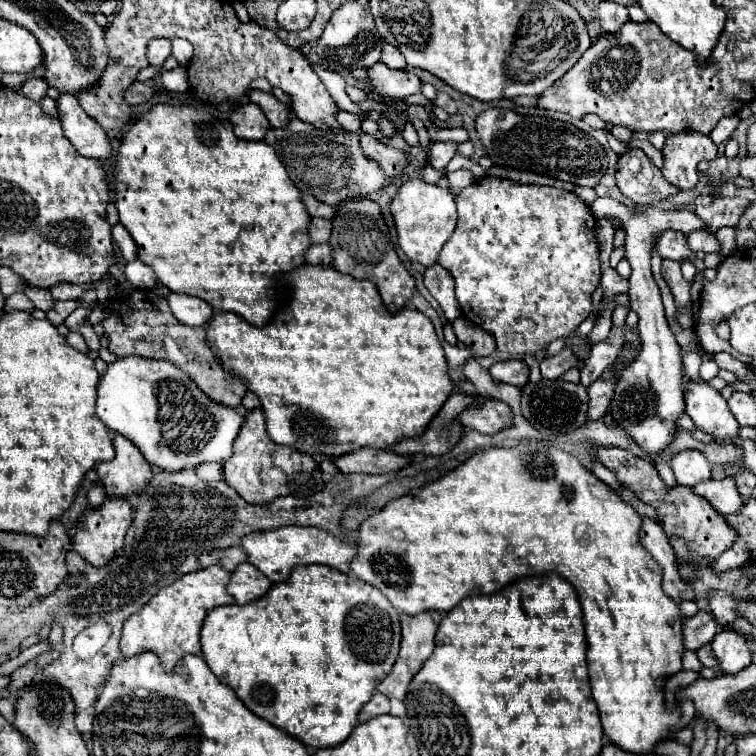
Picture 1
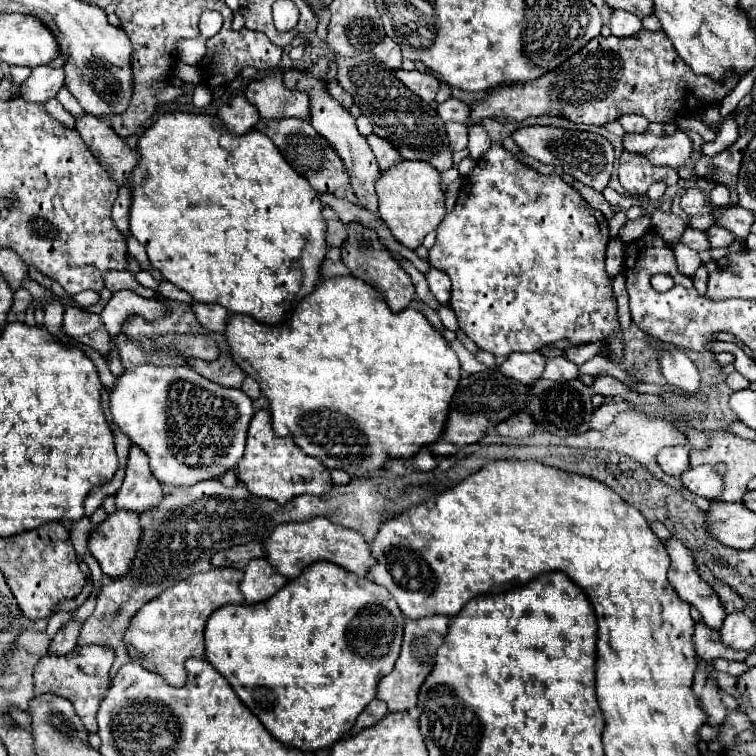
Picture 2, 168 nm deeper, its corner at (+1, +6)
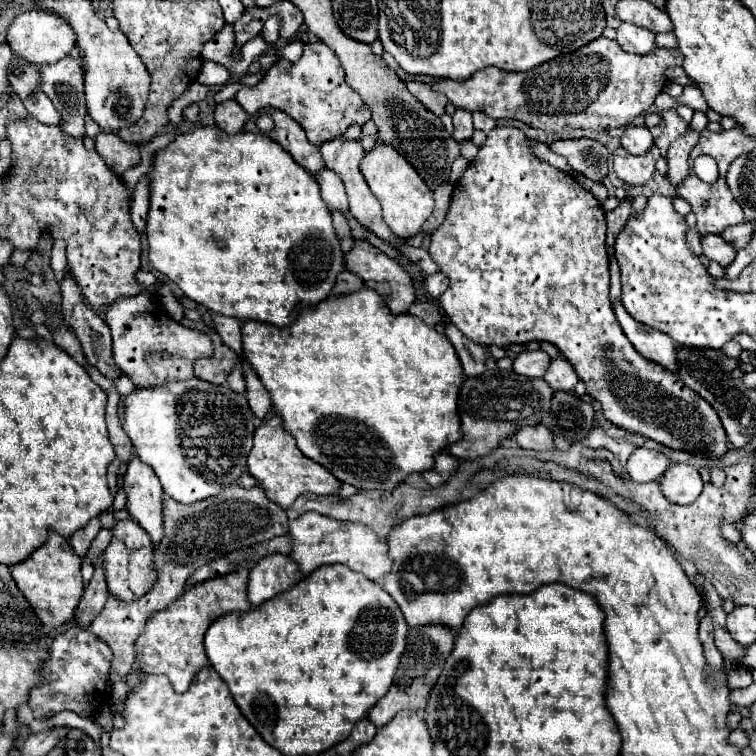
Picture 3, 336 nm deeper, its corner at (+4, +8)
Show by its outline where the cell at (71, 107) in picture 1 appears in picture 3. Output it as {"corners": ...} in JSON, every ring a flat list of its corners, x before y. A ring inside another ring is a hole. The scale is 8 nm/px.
{"corners":[[101,132,97,136,95,150,117,176,121,176,125,170,141,162,141,148,135,144,123,142,117,134,111,134,111,132]]}

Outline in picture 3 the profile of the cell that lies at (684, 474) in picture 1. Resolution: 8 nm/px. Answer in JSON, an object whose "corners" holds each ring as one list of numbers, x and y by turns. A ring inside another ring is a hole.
{"corners":[[637,448,629,460,627,460,627,474,635,482,649,482,649,480,659,480,661,472,667,470,671,462,657,450,645,450]]}

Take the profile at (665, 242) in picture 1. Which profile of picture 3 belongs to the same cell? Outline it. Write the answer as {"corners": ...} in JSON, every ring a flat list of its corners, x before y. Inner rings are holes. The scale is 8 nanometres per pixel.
{"corners":[[715,234,703,236,703,252,709,260,721,264,723,268,727,268,737,254,737,250,731,244,727,244,721,236,715,236]]}

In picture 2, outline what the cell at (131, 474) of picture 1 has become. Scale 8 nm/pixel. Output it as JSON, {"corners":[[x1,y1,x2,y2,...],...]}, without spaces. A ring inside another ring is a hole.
{"corners":[[136,444,130,446,126,476,116,492,116,506,142,512,158,506,160,498,164,496,162,484,154,478,148,466,148,458]]}

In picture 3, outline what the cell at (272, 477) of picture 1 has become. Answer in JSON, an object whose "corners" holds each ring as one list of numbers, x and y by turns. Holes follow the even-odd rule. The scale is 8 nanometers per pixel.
{"corners":[[271,416,265,418,261,422,261,426,255,430,255,440,253,440,253,450,247,458,249,464,249,472,257,478,257,482,263,486,263,490,267,492,267,496,271,496,271,500,275,500,281,508,291,508,293,502,307,492,319,494,319,496,329,496,329,494,337,494,341,488,341,482,327,472,321,464,313,462,311,458,303,456,303,452,299,452,295,438,285,432,283,428,283,420,281,416]]}

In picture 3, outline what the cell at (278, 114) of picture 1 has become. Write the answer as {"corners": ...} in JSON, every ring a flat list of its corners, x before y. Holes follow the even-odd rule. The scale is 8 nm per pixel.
{"corners":[[323,42,305,44,305,52,297,60,297,64,287,62,283,58,277,60,263,74,263,80,257,86,253,88,243,86,237,92,235,100,243,106,243,110,249,116,253,116,257,110,265,106,279,108,281,112,289,114,293,120,297,120,303,126,307,140,315,146,337,138,353,124,363,126,371,118,369,106,361,100,359,94,355,94,347,86,345,72,341,68,337,54,331,48,327,48]]}

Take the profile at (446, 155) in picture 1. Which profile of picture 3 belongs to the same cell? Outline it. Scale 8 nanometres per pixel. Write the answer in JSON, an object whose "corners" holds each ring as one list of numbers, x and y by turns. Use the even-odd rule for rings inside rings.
{"corners":[[457,108,455,114,453,114,453,126,455,126,455,132,453,132,453,138,457,142,463,142,463,140,469,140,471,134,473,134,473,120,471,120,471,112,469,110,463,110,463,108]]}

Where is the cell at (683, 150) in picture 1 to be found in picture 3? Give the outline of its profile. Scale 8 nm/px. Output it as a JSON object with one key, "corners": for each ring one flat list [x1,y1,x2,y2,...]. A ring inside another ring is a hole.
{"corners":[[629,126,629,128,625,128,625,132,621,136,621,146,629,154,645,154,653,146,653,136,651,136,649,128]]}

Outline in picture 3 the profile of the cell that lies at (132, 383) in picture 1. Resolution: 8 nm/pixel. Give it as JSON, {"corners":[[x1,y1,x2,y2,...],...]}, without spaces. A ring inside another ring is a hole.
{"corners":[[173,380,159,388,137,388,123,400,123,430,133,442,135,454,153,468,165,494,181,504,195,504,217,496,225,488,237,484,239,476,247,472,247,456,253,448,253,432,261,424,257,416,245,408,245,396,231,392,225,396,225,388,219,388,205,380]]}

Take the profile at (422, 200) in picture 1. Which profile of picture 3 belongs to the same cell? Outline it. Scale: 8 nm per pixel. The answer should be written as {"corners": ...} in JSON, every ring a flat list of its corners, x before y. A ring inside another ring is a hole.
{"corners":[[379,142,363,156,361,174,365,176,375,198,379,200,383,208,383,220,391,228,391,232,401,238,409,238,417,234,423,222,433,212,433,192,427,188,427,184,423,184,415,168,411,168,411,164,407,164,407,160,399,156,395,148]]}

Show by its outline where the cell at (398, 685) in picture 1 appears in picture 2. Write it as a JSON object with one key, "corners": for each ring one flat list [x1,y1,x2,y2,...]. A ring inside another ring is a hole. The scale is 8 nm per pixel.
{"corners":[[426,616,418,620,406,620,404,622,404,642,402,642,402,652,396,660,396,666,390,674,386,674,380,684,378,684,378,698,382,698,388,704,390,712,402,712,410,710,416,706,416,696,418,696,418,686,424,682,426,674,434,666,434,654,438,646,444,642,446,630,448,630,448,616]]}

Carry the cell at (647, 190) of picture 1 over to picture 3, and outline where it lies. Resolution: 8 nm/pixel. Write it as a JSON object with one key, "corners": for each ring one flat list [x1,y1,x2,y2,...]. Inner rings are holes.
{"corners":[[653,146,649,152,645,152,641,156,633,156,627,150,617,148,615,158,613,158,613,168,615,168,615,174,623,182,629,182,633,186,641,186,647,180,651,180,653,172,655,172,657,158,661,158,661,152,657,146]]}

